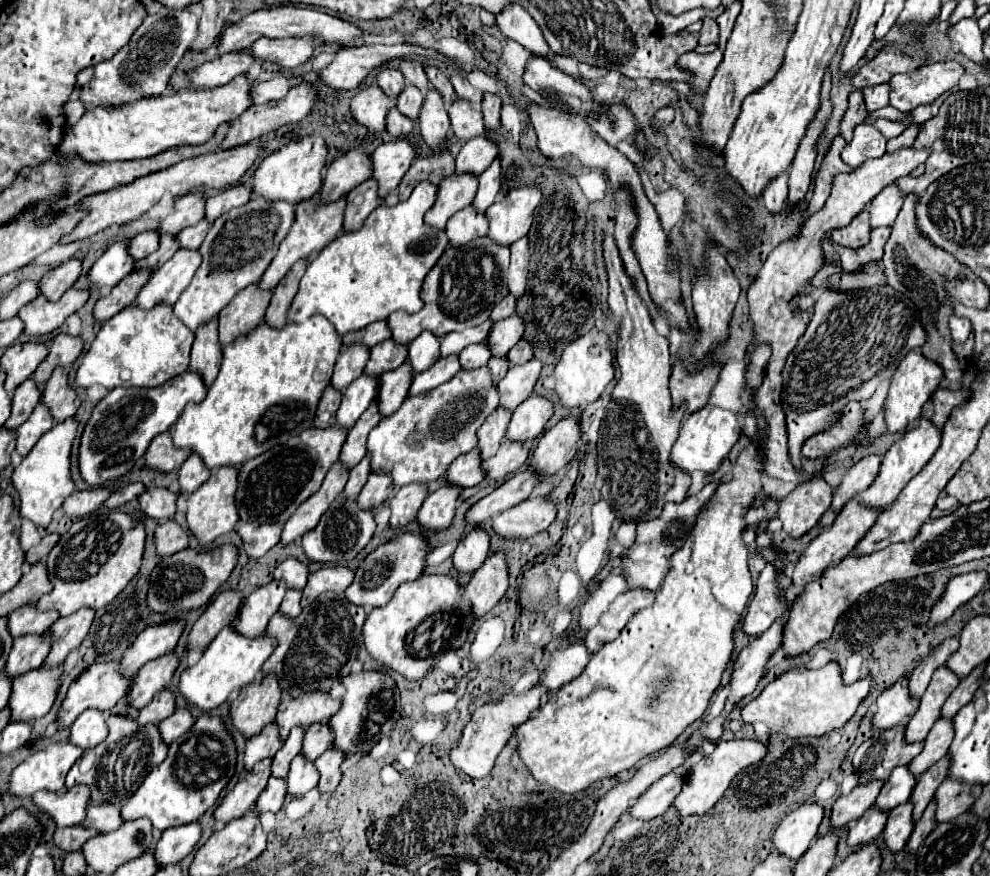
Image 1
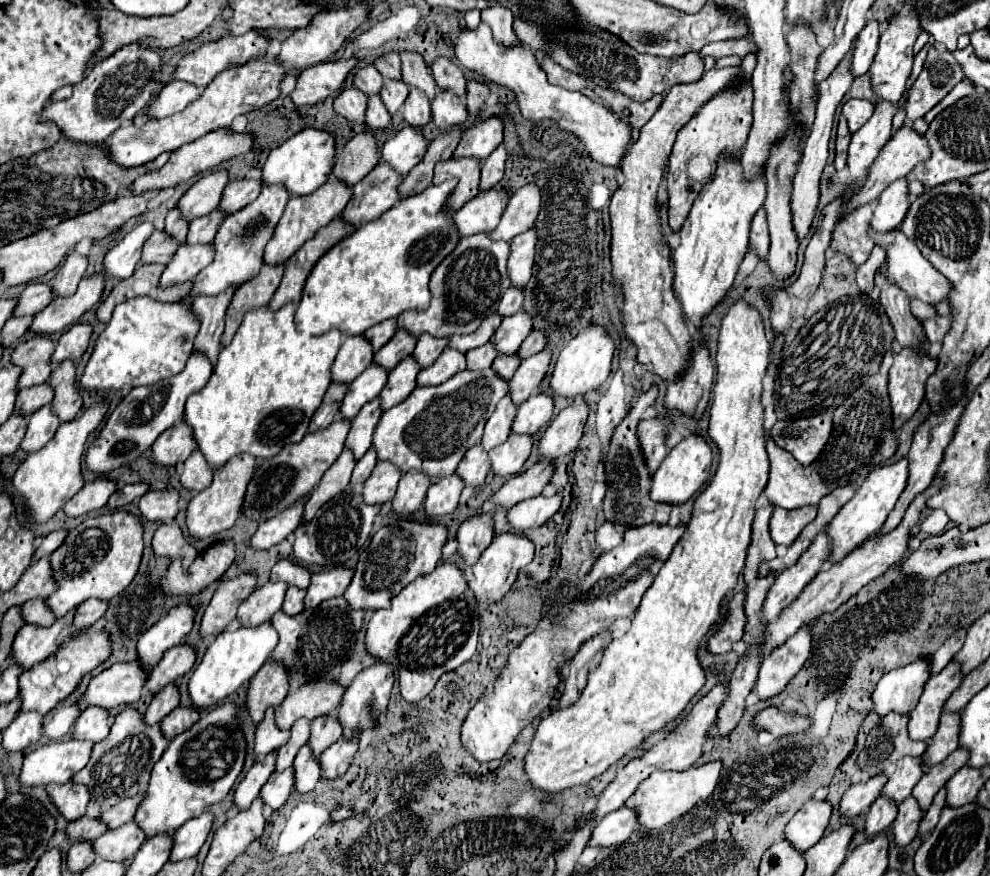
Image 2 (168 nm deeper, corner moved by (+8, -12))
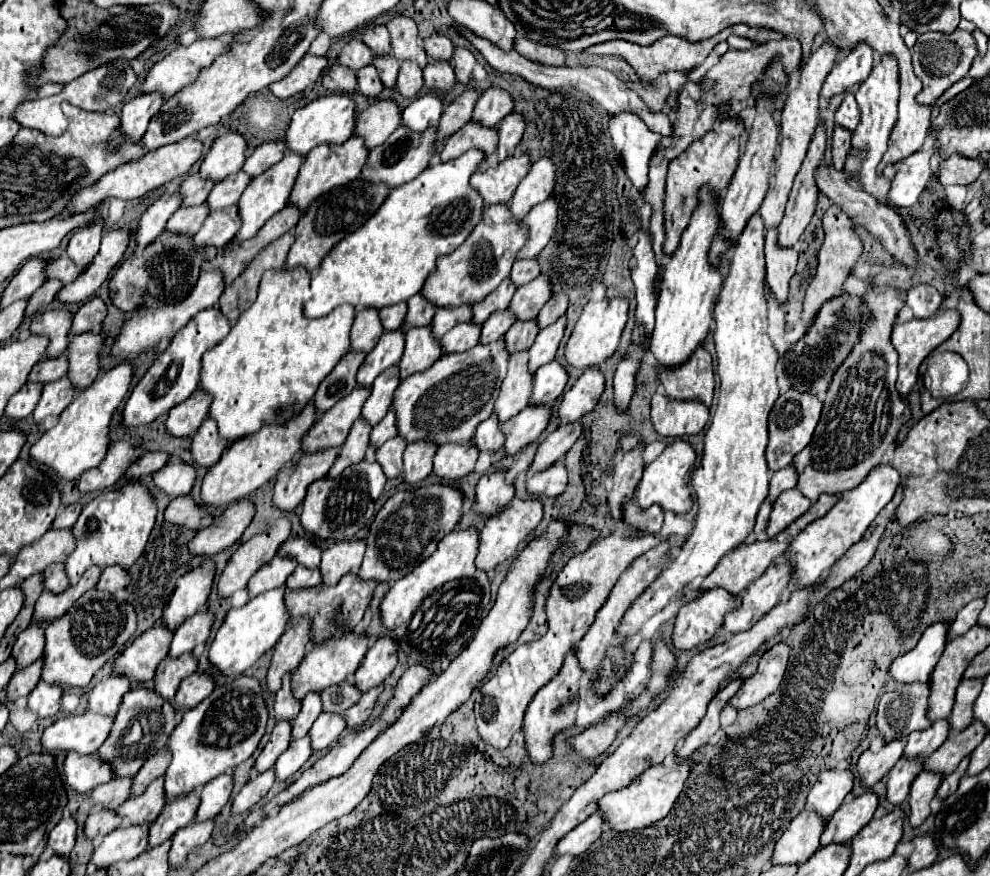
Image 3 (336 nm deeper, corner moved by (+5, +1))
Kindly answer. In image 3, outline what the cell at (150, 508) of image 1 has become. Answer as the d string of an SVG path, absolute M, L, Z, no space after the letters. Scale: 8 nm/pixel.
M167 463L155 473L155 485L163 489L169 497L179 497L187 495L195 483L197 471L189 463Z

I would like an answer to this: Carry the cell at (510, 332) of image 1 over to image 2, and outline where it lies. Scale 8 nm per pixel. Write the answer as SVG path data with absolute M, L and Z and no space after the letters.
M516 312L502 320L500 328L492 336L492 344L498 354L516 354L520 344L532 330L532 320L526 312Z

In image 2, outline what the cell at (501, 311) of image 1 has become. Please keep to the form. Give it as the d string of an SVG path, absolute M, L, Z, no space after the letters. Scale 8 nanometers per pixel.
M508 288L508 290L506 290L506 294L504 294L504 296L502 296L502 300L500 300L498 314L500 314L502 318L506 318L506 316L510 316L512 312L520 312L520 308L522 308L522 300L524 300L522 290Z

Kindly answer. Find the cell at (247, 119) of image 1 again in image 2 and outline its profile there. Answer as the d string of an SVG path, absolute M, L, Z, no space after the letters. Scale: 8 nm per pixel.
M218 128L206 136L202 136L200 140L194 140L182 148L178 148L172 158L164 164L164 168L156 170L156 172L148 172L146 176L140 176L134 186L132 186L132 192L134 194L140 194L140 192L146 192L146 190L158 190L158 188L174 188L178 186L180 182L186 182L194 176L198 176L200 172L208 172L210 168L218 166L220 162L224 160L230 160L234 156L242 156L246 152L252 150L252 144L254 144L254 136L250 132L232 132L230 128Z

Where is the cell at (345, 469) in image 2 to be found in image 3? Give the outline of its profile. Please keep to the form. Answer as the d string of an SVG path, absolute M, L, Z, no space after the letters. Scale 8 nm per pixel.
M359 417L353 427L351 433L347 437L347 441L341 447L341 455L337 457L337 461L333 463L333 467L329 469L329 477L339 477L343 473L343 469L347 469L353 463L359 463L361 459L365 459L365 451L369 447L369 433L371 433L371 425Z

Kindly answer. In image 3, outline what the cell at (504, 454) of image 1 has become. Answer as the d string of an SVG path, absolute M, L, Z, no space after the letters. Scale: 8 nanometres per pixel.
M529 405L513 419L501 423L501 429L505 433L505 451L509 455L517 455L525 445L533 443L541 435L549 419L551 419L549 405Z

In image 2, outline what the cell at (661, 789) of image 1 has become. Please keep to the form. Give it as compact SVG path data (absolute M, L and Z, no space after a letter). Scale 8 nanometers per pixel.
M618 808L616 812L610 812L610 816L602 818L596 828L592 830L592 838L588 846L612 846L622 844L630 838L634 828L638 826L638 812L634 808Z

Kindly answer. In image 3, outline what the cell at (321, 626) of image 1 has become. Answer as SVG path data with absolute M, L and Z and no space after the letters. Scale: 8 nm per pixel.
M355 573L343 575L339 579L337 585L333 587L325 587L323 583L317 587L309 587L305 591L289 591L285 595L285 603L289 607L291 617L299 617L299 615L309 615L313 619L313 641L323 641L327 637L339 635L343 633L343 627L349 631L353 629L361 619L363 613L373 597L375 591L375 583L373 581L363 581L361 577L357 577Z

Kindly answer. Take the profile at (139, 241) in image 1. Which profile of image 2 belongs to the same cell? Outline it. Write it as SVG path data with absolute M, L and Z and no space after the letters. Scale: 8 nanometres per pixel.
M154 232L142 246L142 264L166 264L172 254L178 250L178 244L170 240L164 232Z

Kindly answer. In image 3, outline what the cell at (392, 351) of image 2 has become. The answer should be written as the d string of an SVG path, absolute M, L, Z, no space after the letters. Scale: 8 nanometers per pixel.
M419 293L413 295L413 299L409 299L407 305L409 305L409 311L407 311L405 323L401 327L403 331L407 331L409 327L417 327L417 325L429 325L437 311L437 309L433 309L433 303L425 301L425 297Z

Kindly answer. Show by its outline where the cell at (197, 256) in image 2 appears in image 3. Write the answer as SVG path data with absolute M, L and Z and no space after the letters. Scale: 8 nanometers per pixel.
M225 207L221 211L213 211L203 227L199 229L199 233L195 235L195 245L197 247L207 247L207 245L215 245L221 247L227 241L233 239L233 235L237 235L241 227L241 217L239 217L239 207Z

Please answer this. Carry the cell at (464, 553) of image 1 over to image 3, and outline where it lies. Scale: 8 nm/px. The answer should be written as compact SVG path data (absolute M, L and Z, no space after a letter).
M505 469L495 473L485 473L477 483L477 501L473 509L483 517L497 515L505 503L509 503L515 495L513 481L507 479Z

